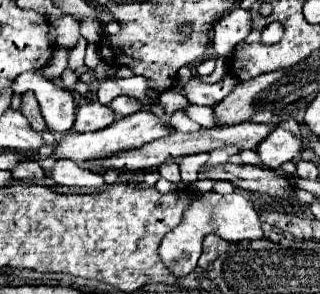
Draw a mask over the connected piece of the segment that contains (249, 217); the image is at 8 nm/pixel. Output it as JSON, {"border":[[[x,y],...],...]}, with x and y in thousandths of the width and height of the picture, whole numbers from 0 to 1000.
{"border":[[[653,650],[634,663],[622,656],[603,677],[597,704],[578,718],[572,752],[541,786],[528,786],[497,833],[497,874],[547,942],[584,942],[616,908],[628,827],[647,793],[672,793],[703,820],[822,813],[809,731],[791,711],[784,684],[772,684],[753,656],[722,656],[722,663],[684,663],[672,650]]]}

